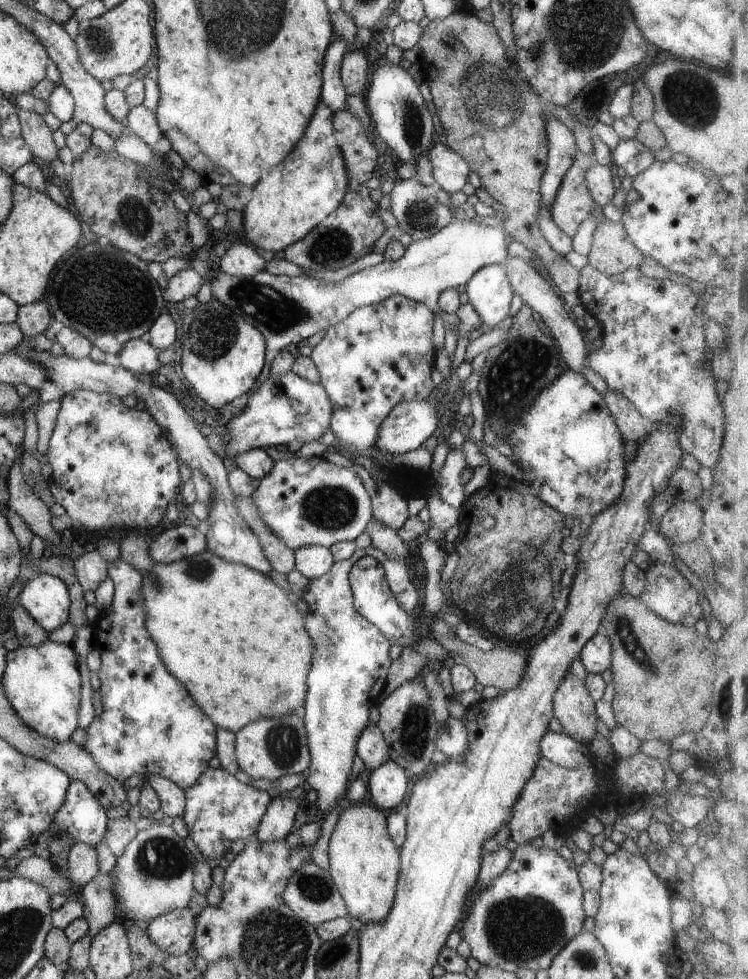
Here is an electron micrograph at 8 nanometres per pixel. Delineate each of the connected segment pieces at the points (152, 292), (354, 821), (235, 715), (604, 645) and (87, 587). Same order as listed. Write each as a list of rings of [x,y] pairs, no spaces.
[[[94,246],[86,252],[82,248],[66,262],[60,262],[42,300],[51,311],[53,320],[82,334],[102,352],[118,355],[128,342],[141,339],[162,312],[162,292],[154,278],[142,274],[130,264],[118,262],[114,256],[102,254]]]
[[[366,802],[346,808],[330,836],[328,855],[329,874],[346,904],[348,917],[359,920],[364,927],[368,922],[382,922],[394,906],[400,874],[400,852],[388,835],[384,812]]]
[[[210,550],[194,554],[191,558],[180,558],[171,564],[155,563],[150,574],[142,575],[142,602],[146,610],[144,626],[154,640],[158,648],[158,654],[168,672],[178,678],[188,694],[197,703],[197,706],[210,718],[210,721],[218,728],[228,730],[236,734],[244,726],[256,722],[259,719],[282,717],[284,714],[293,714],[299,706],[304,705],[307,684],[306,680],[312,669],[312,654],[314,654],[314,642],[308,636],[304,626],[302,612],[298,610],[297,604],[290,592],[282,590],[269,576],[256,572],[239,563],[227,562],[212,554]]]
[[[600,631],[589,642],[586,642],[580,652],[579,659],[586,673],[602,675],[610,667],[612,646],[606,634]]]
[[[92,547],[88,548],[86,554],[76,557],[74,568],[76,570],[78,584],[80,584],[83,594],[95,592],[96,588],[98,588],[106,578],[109,578],[107,576],[108,563]]]

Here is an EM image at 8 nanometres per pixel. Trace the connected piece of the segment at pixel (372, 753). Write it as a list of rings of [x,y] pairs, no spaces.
[[[369,725],[356,744],[357,757],[364,762],[366,773],[371,773],[389,760],[388,746],[376,725]]]

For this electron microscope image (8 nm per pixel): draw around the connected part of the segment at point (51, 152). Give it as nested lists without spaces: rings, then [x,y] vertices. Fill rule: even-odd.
[[[18,109],[21,136],[33,157],[52,162],[59,158],[53,140],[53,131],[46,125],[42,115]]]

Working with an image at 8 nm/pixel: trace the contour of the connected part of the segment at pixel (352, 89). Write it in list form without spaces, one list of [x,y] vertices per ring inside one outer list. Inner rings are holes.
[[[357,49],[352,52],[347,52],[341,64],[341,80],[346,90],[346,94],[362,95],[369,85],[368,81],[368,68],[370,62],[362,52]]]

